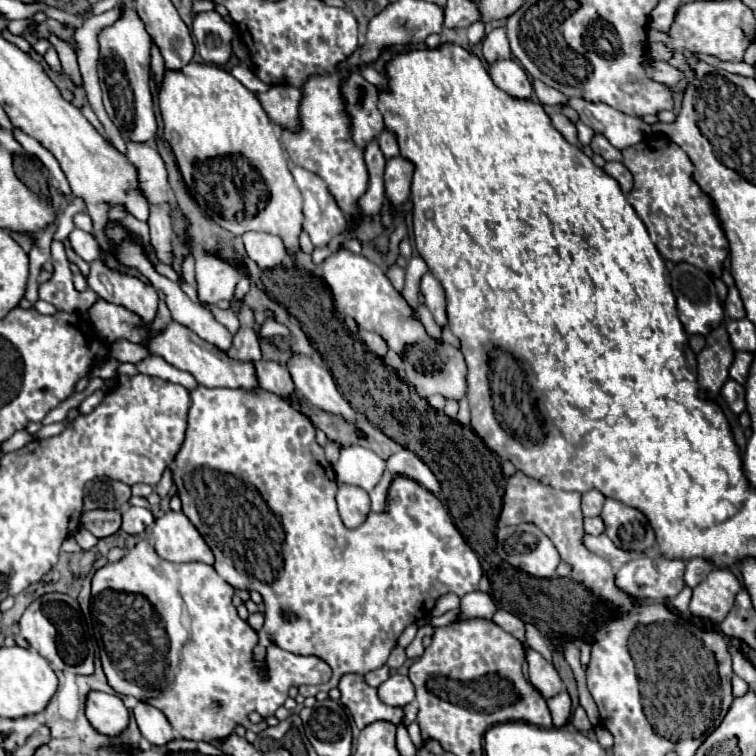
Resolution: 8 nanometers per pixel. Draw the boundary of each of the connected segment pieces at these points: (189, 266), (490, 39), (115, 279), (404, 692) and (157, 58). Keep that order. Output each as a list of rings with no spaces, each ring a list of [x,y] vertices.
[[[189,253],[189,255],[183,259],[183,263],[181,263],[181,275],[183,275],[183,281],[189,283],[189,285],[193,285],[193,263],[195,263],[193,253]]]
[[[497,27],[491,33],[485,35],[483,41],[483,57],[493,63],[497,59],[509,59],[511,57],[511,49],[507,43],[507,31],[505,27]]]
[[[93,261],[87,283],[99,299],[127,307],[127,311],[135,311],[143,327],[147,327],[157,317],[157,291],[137,277],[121,275],[107,269],[101,261]]]
[[[391,675],[385,683],[377,687],[377,693],[383,703],[395,707],[403,707],[415,699],[413,683],[405,675]]]
[[[155,45],[151,49],[151,67],[153,67],[153,73],[155,73],[155,83],[159,85],[161,79],[163,79],[163,67],[165,67],[165,63],[163,63],[163,55],[161,55],[159,47],[155,47]]]

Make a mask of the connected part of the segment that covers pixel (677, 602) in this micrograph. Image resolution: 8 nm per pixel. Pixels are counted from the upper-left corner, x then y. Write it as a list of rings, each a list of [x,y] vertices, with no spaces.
[[[685,587],[675,599],[673,599],[673,607],[679,609],[683,615],[687,615],[687,609],[689,609],[689,599],[691,599],[691,589]]]

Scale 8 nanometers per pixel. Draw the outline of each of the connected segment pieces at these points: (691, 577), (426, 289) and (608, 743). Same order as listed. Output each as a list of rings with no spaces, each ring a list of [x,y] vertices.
[[[695,557],[695,559],[689,559],[687,561],[687,569],[685,569],[685,583],[689,587],[695,587],[699,585],[711,571],[713,571],[713,563],[709,559],[703,559],[703,557]]]
[[[425,273],[421,277],[421,295],[425,299],[427,309],[433,313],[435,321],[439,327],[447,325],[447,313],[445,313],[445,291],[441,287],[441,283],[431,275]]]
[[[597,725],[597,727],[595,727],[595,734],[599,744],[603,748],[608,749],[613,746],[614,744],[613,736],[611,735],[611,733],[609,733],[609,731],[605,727]]]

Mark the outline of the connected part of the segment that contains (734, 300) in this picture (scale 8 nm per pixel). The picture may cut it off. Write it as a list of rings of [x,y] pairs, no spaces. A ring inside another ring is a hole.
[[[735,287],[729,289],[729,295],[727,295],[727,299],[725,299],[725,313],[727,313],[727,317],[731,317],[731,319],[743,319],[743,317],[745,317],[743,301],[741,301],[741,297],[739,297],[739,293],[737,293]]]

